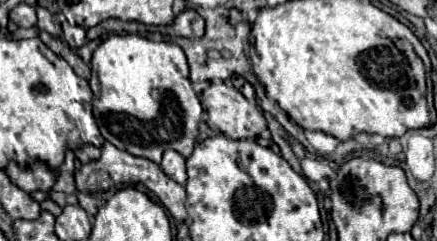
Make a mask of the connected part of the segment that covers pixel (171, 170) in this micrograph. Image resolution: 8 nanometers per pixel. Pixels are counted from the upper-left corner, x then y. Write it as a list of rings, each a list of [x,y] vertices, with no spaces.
[[[173,149],[163,153],[163,161],[161,161],[161,169],[167,177],[171,177],[173,181],[177,181],[179,185],[187,183],[187,171],[185,171],[185,157]]]

